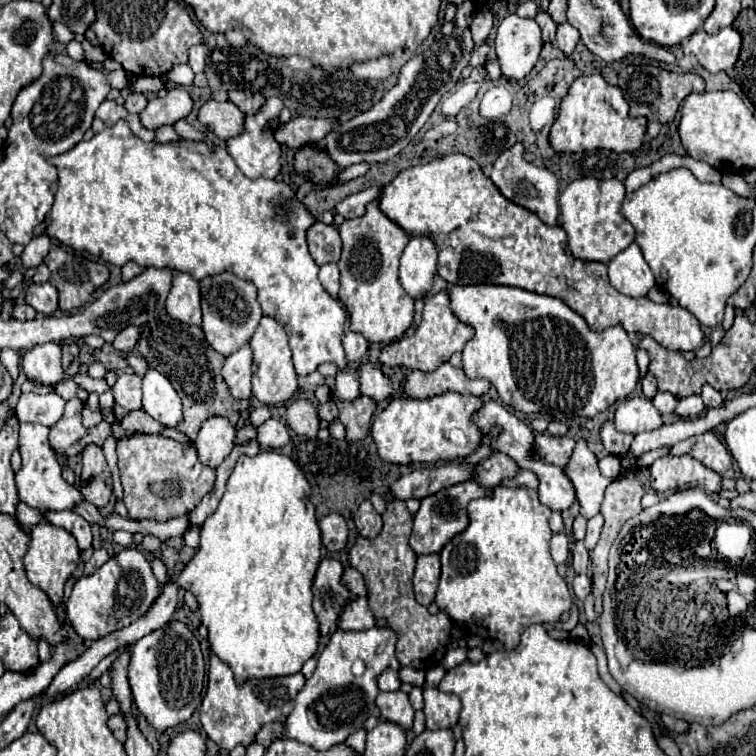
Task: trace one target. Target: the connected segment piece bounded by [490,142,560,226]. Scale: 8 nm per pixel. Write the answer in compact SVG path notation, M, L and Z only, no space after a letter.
M516 142L512 148L504 150L492 166L490 180L498 186L498 190L508 200L512 200L518 206L524 206L524 208L532 210L534 214L538 214L538 218L544 224L552 226L552 224L558 222L558 190L560 190L558 178L550 170L538 170L534 164L526 162L524 152L526 152L526 148L524 148L522 142Z

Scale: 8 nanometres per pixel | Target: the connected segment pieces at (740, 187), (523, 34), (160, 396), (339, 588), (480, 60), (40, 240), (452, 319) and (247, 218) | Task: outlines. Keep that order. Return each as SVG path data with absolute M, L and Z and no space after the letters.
M736 174L724 176L724 178L722 178L722 184L724 184L726 188L730 188L732 192L736 192L738 196L744 196L744 198L752 196L752 188L742 180L742 176L736 176Z
M506 16L496 34L496 56L502 78L520 82L536 66L542 50L540 26L530 18Z
M156 370L142 378L142 408L162 426L176 428L182 420L182 400L172 384Z
M324 558L312 582L314 594L312 608L322 638L332 636L332 632L338 630L338 620L344 614L344 608L348 608L348 604L356 600L356 594L342 584L342 576L344 576L342 564L334 558Z
M482 42L480 46L474 46L474 52L472 52L472 58L470 58L470 68L478 68L478 66L484 66L486 64L486 56L488 56L490 48L488 48L488 42Z
M42 234L42 236L36 236L36 238L32 238L32 242L24 248L24 252L22 252L22 266L24 268L36 268L38 264L42 264L42 260L46 258L46 254L48 254L48 250L50 250L50 238L46 236L46 234Z
M448 290L438 292L426 300L422 322L416 328L416 334L404 336L398 342L392 342L382 348L380 352L380 364L388 366L400 366L408 370L422 370L422 372L434 372L440 364L448 362L454 352L462 352L464 344L474 336L474 328L470 324L464 324L456 318L456 314L450 308L450 296Z
M118 120L114 128L104 128L104 132L92 140L78 142L68 152L48 158L48 162L58 168L56 204L46 218L46 234L50 238L54 236L60 244L78 252L86 250L114 266L124 266L128 260L134 260L140 266L168 266L178 272L188 272L196 280L230 270L238 278L252 282L258 288L262 312L284 324L290 336L296 374L310 374L324 362L334 362L340 372L348 370L340 342L346 310L318 280L318 266L306 244L306 230L314 224L314 218L302 202L298 202L286 182L246 178L232 156L220 146L208 150L206 144L190 140L176 144L142 142L130 132L124 120Z

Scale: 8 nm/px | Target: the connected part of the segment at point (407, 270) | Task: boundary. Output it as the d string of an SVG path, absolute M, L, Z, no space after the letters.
M412 236L400 258L400 282L412 296L424 296L432 288L436 274L438 252L432 240L424 236Z

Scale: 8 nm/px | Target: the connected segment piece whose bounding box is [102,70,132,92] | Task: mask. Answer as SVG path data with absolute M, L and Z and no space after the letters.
M102 70L102 72L108 76L108 82L110 82L112 88L118 88L118 90L128 88L132 92L132 84L128 84L128 78L126 78L126 72L124 70L114 70L114 72Z

